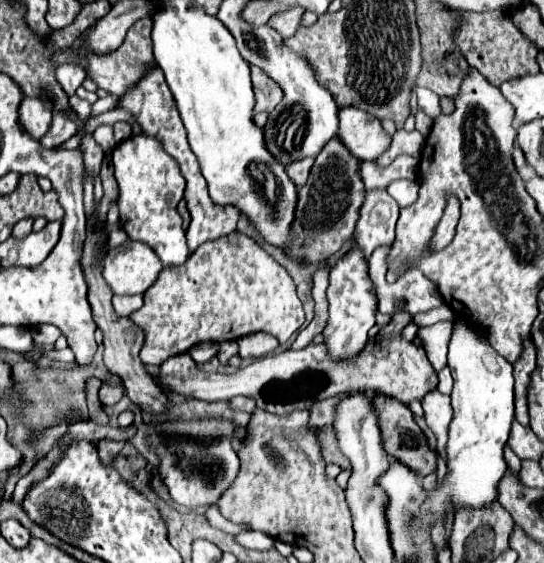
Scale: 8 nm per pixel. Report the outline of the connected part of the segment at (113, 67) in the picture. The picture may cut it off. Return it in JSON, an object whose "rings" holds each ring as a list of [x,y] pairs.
{"rings":[[[147,17],[147,19],[137,21],[129,29],[123,45],[117,51],[109,55],[91,55],[91,59],[85,57],[83,63],[87,65],[89,75],[97,81],[101,89],[109,91],[115,97],[123,97],[135,85],[135,81],[141,79],[141,75],[147,75],[147,71],[151,71],[151,67],[157,65],[155,57],[151,55],[151,19]]]}

